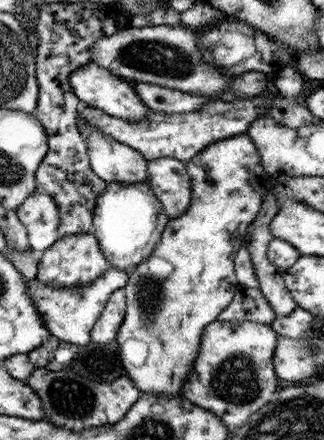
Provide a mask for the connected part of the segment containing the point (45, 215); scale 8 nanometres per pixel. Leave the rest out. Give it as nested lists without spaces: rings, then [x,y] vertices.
[[[41,189],[32,191],[16,209],[16,216],[26,228],[26,237],[32,250],[48,249],[61,235],[58,231],[58,209],[50,195]]]

